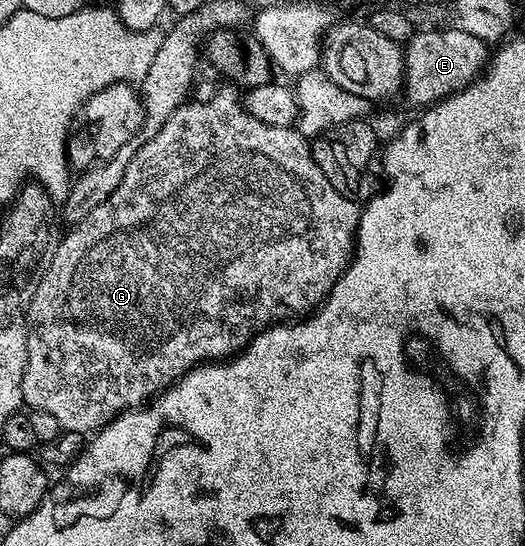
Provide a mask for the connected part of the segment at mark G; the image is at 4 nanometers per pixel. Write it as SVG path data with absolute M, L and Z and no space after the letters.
M224 86L228 87L222 88L217 95L210 96L205 103L192 103L192 101L188 101L179 107L169 117L169 120L162 125L162 129L158 129L158 133L155 133L153 139L145 141L141 145L141 148L138 149L137 155L130 161L130 165L118 185L118 189L114 189L114 193L110 193L110 197L106 197L106 201L102 201L102 205L98 205L98 209L94 209L94 213L90 213L83 221L75 224L69 230L72 232L61 243L59 240L55 244L52 252L52 261L44 270L44 276L40 278L38 289L34 293L34 297L30 301L26 312L28 317L28 360L26 361L26 373L22 377L22 393L24 394L25 404L32 411L50 413L50 417L55 417L64 431L95 433L101 427L105 427L111 419L116 419L119 415L123 415L125 411L145 406L149 401L155 399L161 391L167 391L177 379L182 378L192 368L213 361L224 361L243 351L254 336L259 335L266 328L273 326L277 321L296 321L301 317L307 316L309 312L319 307L328 298L328 295L332 292L332 286L335 285L340 279L341 273L348 267L348 260L354 254L354 240L356 237L356 226L360 224L361 204L355 199L348 199L342 193L338 193L338 189L334 189L334 185L330 185L330 181L326 181L322 169L318 169L318 165L312 157L312 148L309 140L304 138L295 126L275 127L274 125L266 125L262 121L250 117L250 113L244 108L241 92L235 86Z

